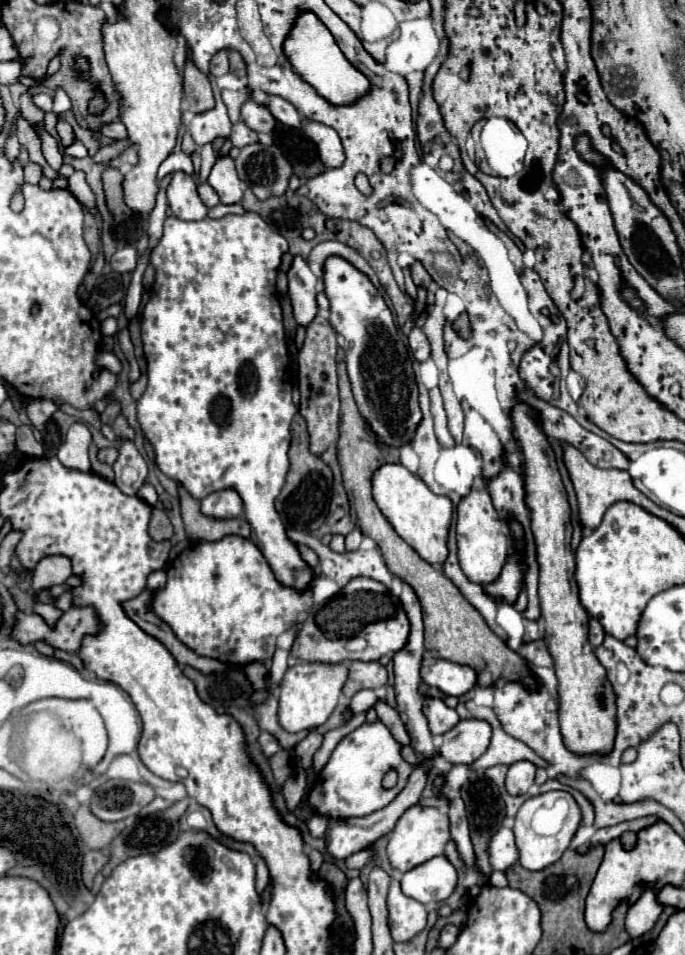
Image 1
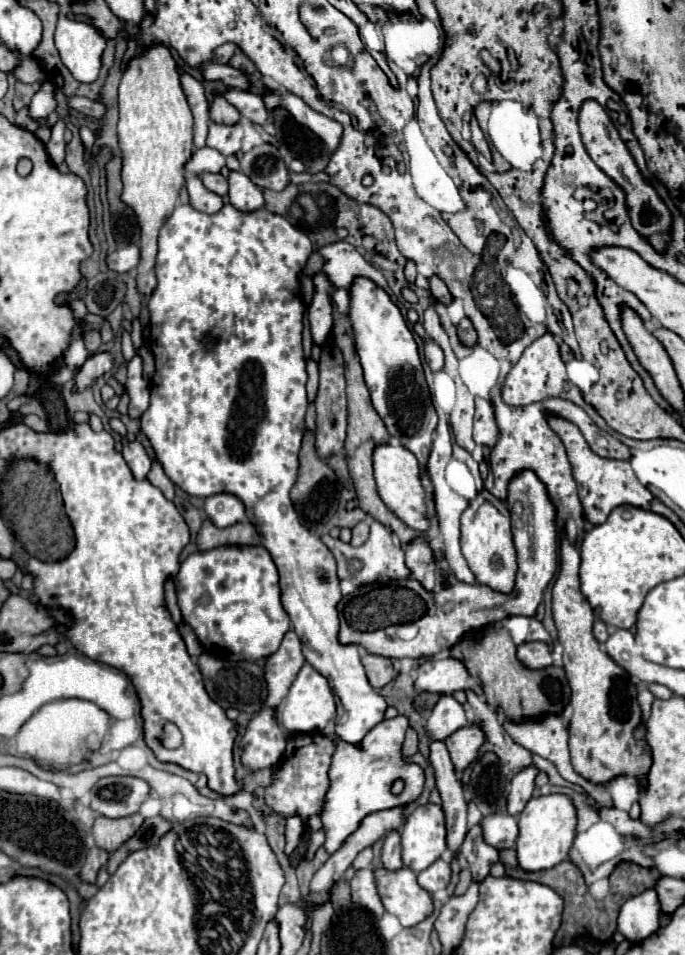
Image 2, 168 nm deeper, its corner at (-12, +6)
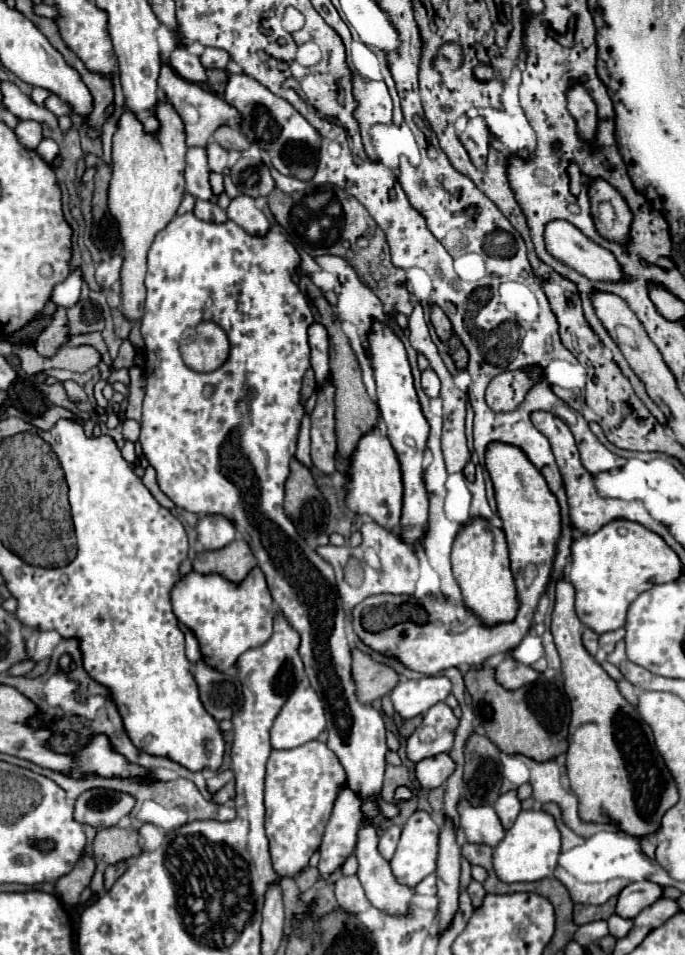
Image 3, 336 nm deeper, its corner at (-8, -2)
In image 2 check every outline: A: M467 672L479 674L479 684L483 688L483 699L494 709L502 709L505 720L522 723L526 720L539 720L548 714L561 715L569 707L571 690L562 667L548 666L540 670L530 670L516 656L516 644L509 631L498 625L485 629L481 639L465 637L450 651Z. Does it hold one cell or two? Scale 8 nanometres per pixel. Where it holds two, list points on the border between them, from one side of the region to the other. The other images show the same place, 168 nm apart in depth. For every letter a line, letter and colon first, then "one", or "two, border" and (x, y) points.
A: one

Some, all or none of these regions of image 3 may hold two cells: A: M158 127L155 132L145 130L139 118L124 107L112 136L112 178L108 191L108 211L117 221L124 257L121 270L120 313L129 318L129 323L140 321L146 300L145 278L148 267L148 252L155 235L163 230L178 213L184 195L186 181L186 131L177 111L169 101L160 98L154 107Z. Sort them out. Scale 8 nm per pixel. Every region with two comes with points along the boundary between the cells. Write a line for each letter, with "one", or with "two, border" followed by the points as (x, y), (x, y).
A: one

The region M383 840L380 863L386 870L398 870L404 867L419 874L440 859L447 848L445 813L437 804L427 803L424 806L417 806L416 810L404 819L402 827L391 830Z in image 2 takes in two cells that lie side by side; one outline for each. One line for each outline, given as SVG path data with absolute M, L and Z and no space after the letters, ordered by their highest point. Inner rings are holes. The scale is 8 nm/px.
M433 803L417 806L416 810L407 819L404 819L404 824L400 827L400 837L403 867L417 874L429 868L433 862L440 859L447 848L445 813L442 807Z
M400 829L391 830L391 832L384 836L383 840L380 863L386 870L402 868Z

